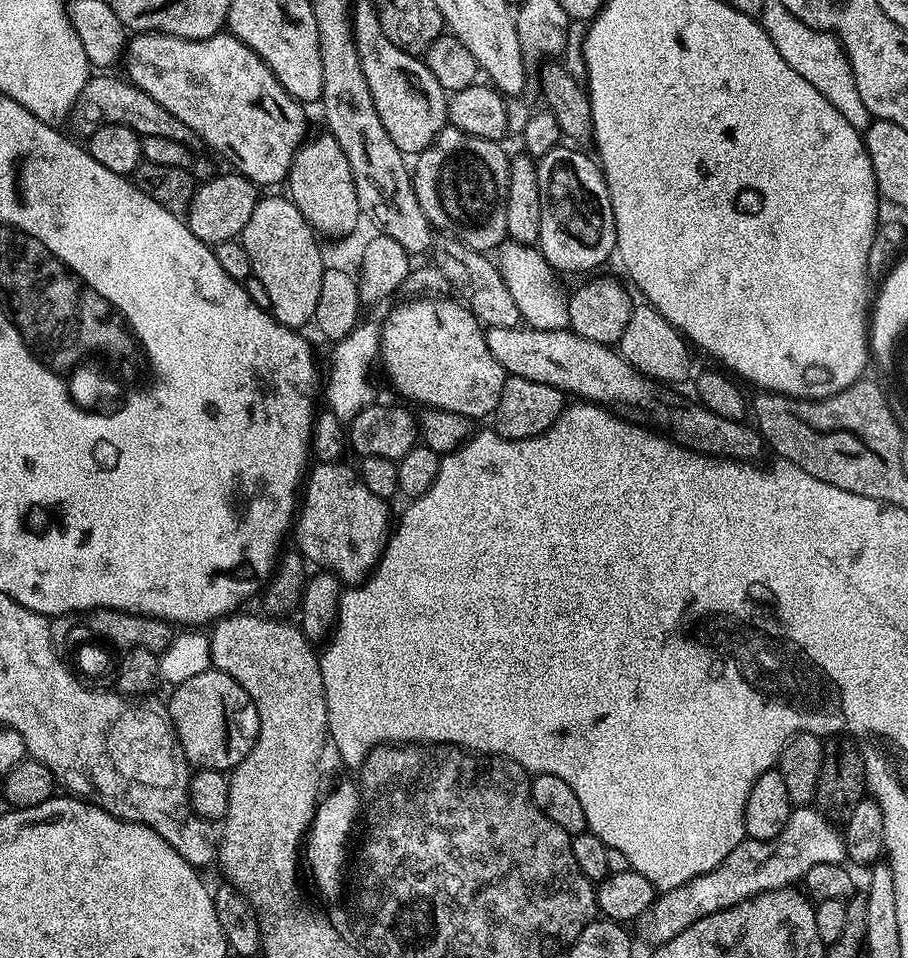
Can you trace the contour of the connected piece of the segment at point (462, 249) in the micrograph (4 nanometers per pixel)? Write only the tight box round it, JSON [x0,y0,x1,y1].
[431,234,521,329]

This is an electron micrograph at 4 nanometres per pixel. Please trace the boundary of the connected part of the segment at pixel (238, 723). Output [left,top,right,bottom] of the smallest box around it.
[166,670,260,774]

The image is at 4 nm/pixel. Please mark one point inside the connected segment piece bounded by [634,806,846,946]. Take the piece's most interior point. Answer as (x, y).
(754, 866)

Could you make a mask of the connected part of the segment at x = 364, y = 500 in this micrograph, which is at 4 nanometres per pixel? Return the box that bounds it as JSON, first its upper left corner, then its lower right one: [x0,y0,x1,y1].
[294,462,390,582]

